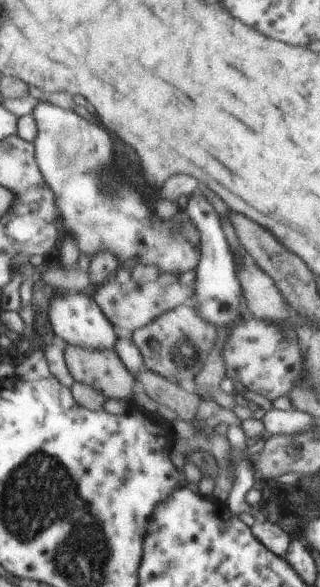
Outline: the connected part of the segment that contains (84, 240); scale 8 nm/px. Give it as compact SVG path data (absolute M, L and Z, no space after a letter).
M40 101L33 113L38 125L37 136L33 141L36 147L36 160L49 187L55 192L59 211L63 215L65 232L75 239L79 245L79 253L95 258L109 251L119 263L135 256L141 265L155 265L159 273L176 276L194 270L201 261L199 233L195 225L189 221L185 210L178 211L167 221L157 219L155 211L150 208L149 197L145 197L145 193L139 195L135 189L129 187L129 181L117 177L117 173L113 171L113 163L109 161L111 139L101 125L89 123L72 109L63 109L53 103Z

